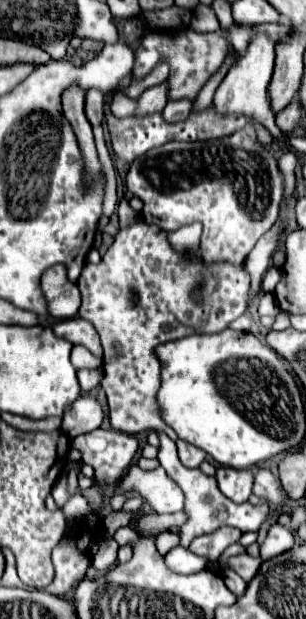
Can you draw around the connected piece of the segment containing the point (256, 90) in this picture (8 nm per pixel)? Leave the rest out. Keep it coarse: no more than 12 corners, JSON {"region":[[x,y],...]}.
{"region":[[258,35],[214,95],[218,115],[244,115],[282,135],[268,103],[274,43]]}

